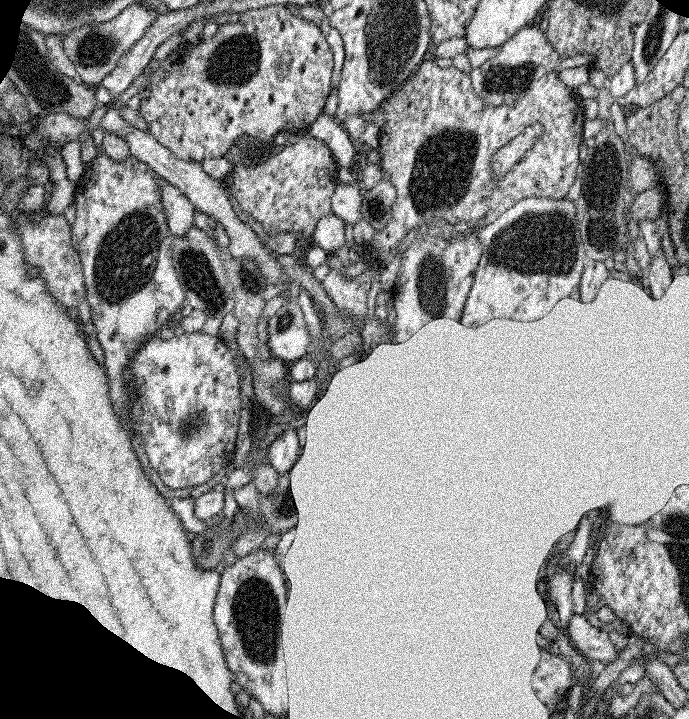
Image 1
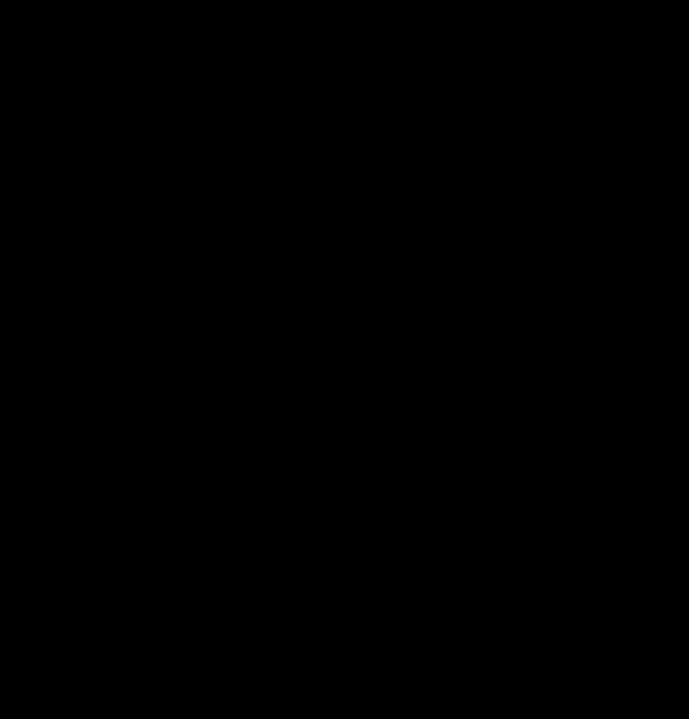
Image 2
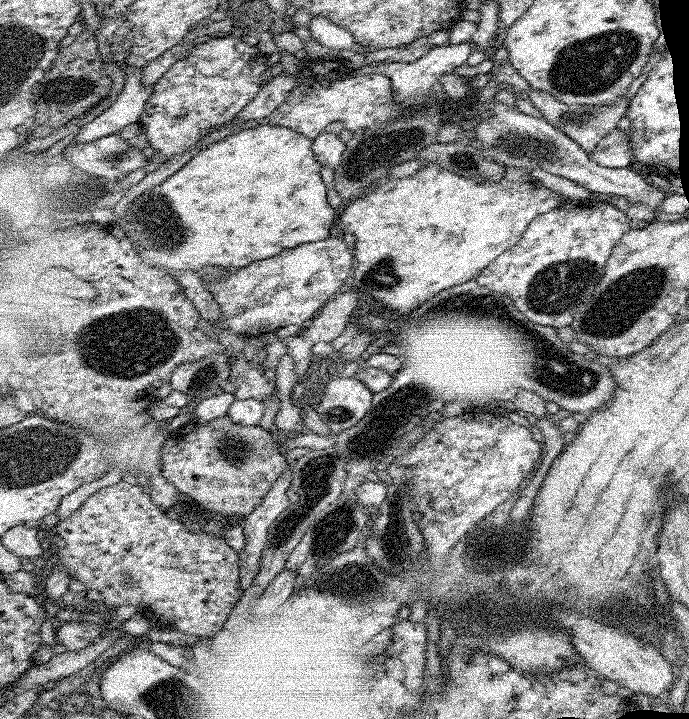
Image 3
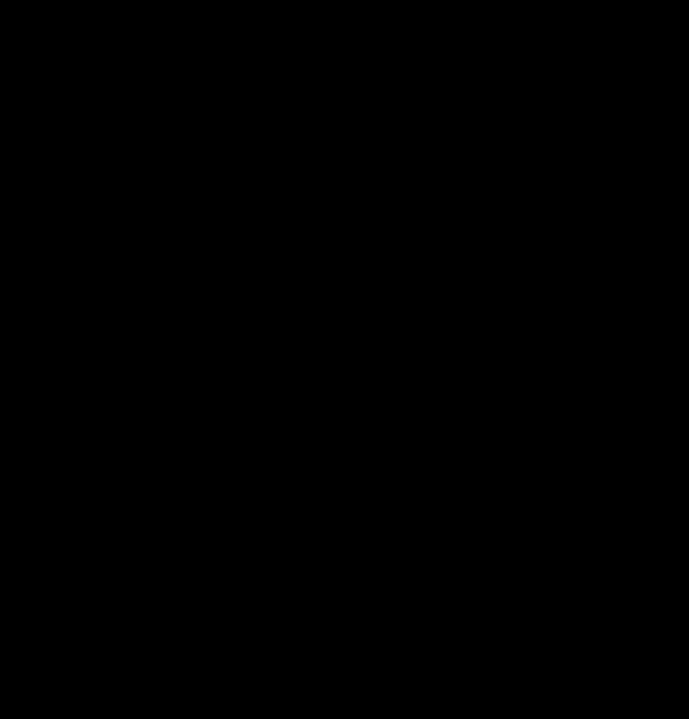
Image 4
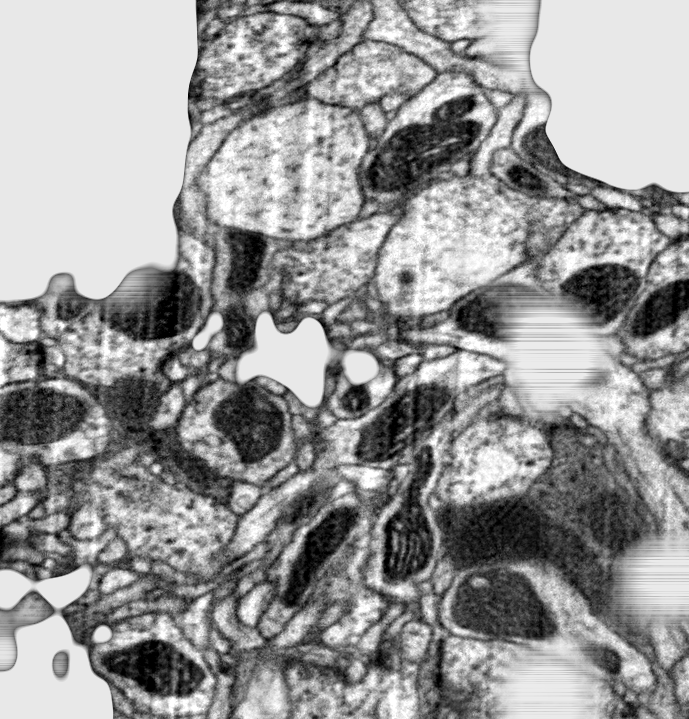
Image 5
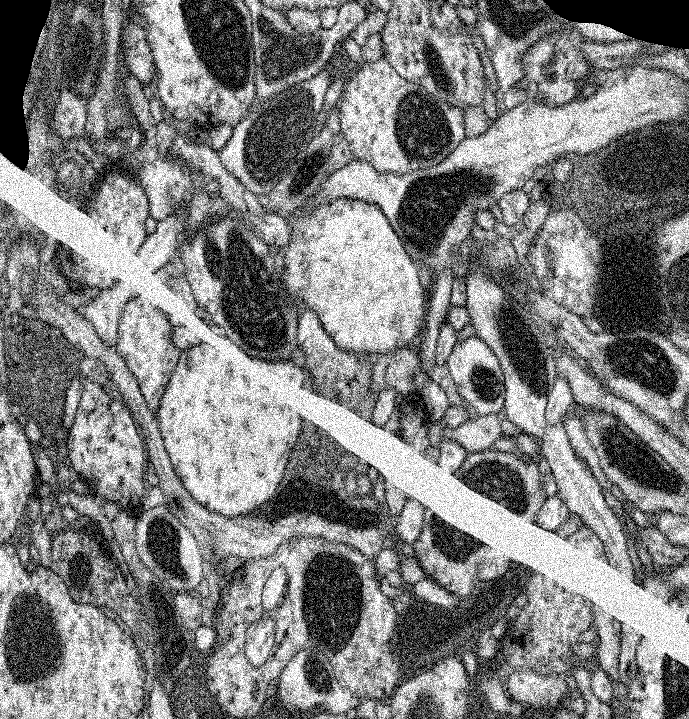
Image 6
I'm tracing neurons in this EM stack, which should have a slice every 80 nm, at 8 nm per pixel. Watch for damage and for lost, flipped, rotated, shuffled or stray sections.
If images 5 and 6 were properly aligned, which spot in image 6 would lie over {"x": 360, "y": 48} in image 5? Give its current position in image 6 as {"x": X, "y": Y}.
{"x": 122, "y": 345}

